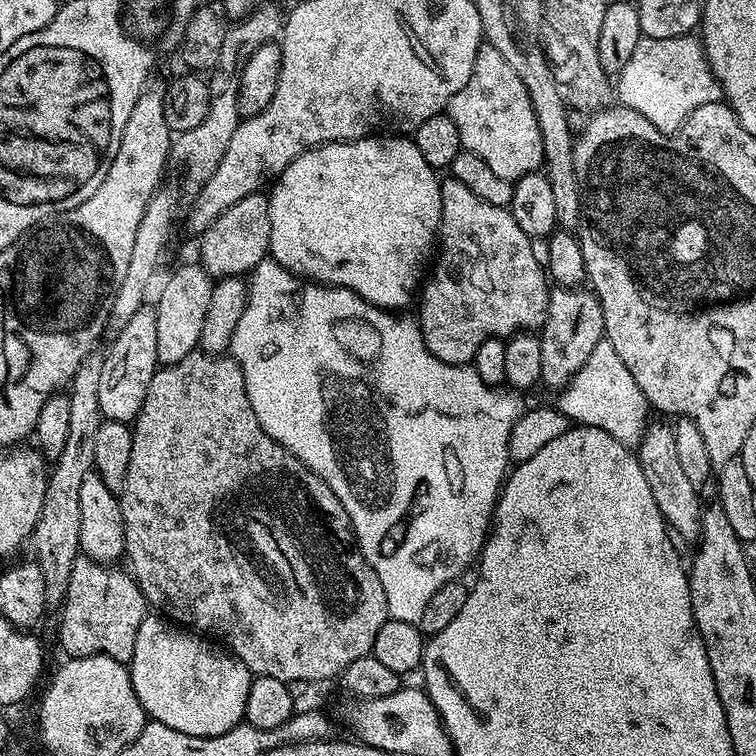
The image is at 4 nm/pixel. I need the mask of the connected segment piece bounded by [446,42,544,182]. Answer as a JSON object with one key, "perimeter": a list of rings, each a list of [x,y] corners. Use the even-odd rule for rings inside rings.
{"perimeter":[[[481,43],[470,79],[454,98],[450,98],[446,115],[458,126],[461,149],[478,154],[494,174],[515,182],[526,174],[541,171],[544,163],[542,130],[538,130],[534,106],[530,106],[530,96],[526,86],[522,86],[522,78],[510,70],[506,58],[502,58],[492,44]]]}

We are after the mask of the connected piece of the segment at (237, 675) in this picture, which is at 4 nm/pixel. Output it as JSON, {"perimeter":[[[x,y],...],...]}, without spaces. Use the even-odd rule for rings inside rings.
{"perimeter":[[[159,615],[145,616],[142,626],[138,626],[138,638],[134,638],[134,654],[130,671],[132,685],[145,713],[155,723],[170,726],[170,730],[182,730],[182,734],[195,736],[221,736],[244,720],[246,698],[250,694],[254,673],[237,656],[229,654],[223,647]]]}

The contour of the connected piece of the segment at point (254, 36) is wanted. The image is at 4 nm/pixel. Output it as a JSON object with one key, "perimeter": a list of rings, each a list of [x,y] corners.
{"perimeter":[[[262,2],[248,13],[247,16],[237,19],[236,24],[225,31],[222,38],[222,51],[218,54],[218,62],[207,73],[206,79],[210,90],[210,114],[206,114],[206,119],[194,130],[186,130],[179,133],[173,139],[171,159],[176,160],[184,167],[184,176],[193,186],[199,186],[218,170],[218,162],[222,162],[222,154],[226,154],[226,145],[230,142],[230,137],[234,135],[234,130],[238,130],[241,117],[238,114],[238,82],[242,74],[242,66],[261,46],[273,43],[281,35],[284,26],[285,9],[279,8],[276,4]]]}

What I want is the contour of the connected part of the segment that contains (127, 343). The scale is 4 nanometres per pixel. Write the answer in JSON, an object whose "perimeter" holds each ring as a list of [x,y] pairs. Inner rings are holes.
{"perimeter":[[[146,302],[122,326],[120,332],[111,337],[112,345],[103,353],[102,382],[98,382],[98,406],[104,420],[113,420],[131,425],[142,410],[150,378],[154,378],[160,364],[158,358],[158,318],[155,307]]]}

